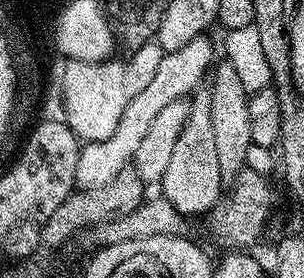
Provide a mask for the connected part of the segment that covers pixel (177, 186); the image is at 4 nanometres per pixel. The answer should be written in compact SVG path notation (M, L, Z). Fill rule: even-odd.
M196 92L190 98L189 104L191 110L185 119L185 127L181 135L177 135L177 144L173 147L169 167L165 167L161 188L163 188L162 196L166 201L174 205L180 213L191 218L197 216L198 213L210 214L220 204L221 194L225 189L225 179L217 163L217 146L213 140L210 92ZM219 192L221 192L220 197Z

